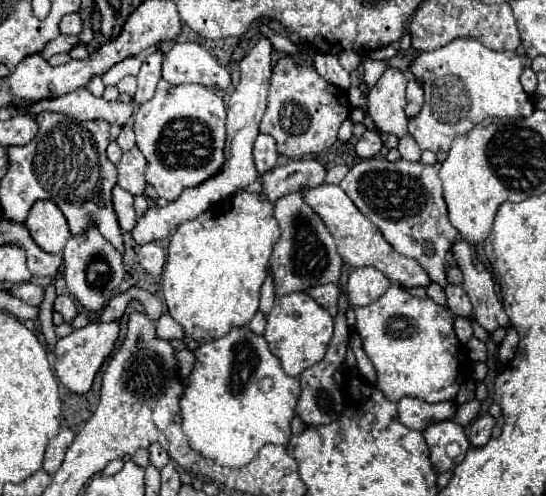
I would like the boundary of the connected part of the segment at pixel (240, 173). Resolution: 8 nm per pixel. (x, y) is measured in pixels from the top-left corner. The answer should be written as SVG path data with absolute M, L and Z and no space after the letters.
M261 37L257 41L257 45L241 61L241 81L239 81L235 93L231 95L229 109L227 109L227 143L225 143L227 159L225 159L221 173L217 177L211 177L209 181L201 183L199 187L185 189L181 193L181 197L177 201L171 201L167 207L151 205L147 209L147 213L141 219L137 219L137 223L131 231L137 245L165 239L173 227L181 225L181 221L189 221L189 219L197 217L199 213L203 213L205 209L209 209L211 205L217 205L217 203L229 199L233 193L251 185L259 177L257 169L253 165L251 151L253 151L253 141L259 135L259 121L265 113L265 101L267 101L267 89L269 89L269 81L265 81L265 61L271 61L271 51L273 51L271 41L267 37Z

